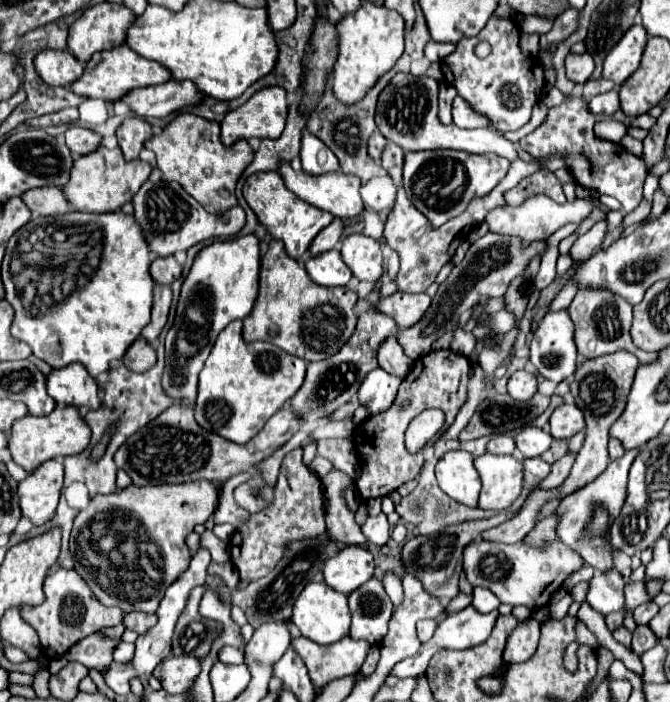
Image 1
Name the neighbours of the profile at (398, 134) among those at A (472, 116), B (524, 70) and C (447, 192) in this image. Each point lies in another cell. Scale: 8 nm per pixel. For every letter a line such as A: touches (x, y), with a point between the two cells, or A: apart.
A: touches (470, 128)
B: touches (497, 129)
C: touches (460, 149)

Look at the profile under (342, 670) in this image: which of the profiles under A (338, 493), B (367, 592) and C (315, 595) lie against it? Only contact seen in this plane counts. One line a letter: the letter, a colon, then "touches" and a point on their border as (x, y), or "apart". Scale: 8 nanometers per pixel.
A: apart
B: touches (359, 639)
C: touches (320, 644)

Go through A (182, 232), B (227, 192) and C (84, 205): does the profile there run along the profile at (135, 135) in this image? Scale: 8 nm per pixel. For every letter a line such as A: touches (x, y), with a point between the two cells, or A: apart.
A: apart
B: touches (148, 139)
C: touches (124, 156)

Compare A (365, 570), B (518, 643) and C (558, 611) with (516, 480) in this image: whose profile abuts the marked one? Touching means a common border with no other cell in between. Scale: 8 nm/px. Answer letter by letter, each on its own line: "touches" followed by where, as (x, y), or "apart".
A: apart
B: apart
C: apart

